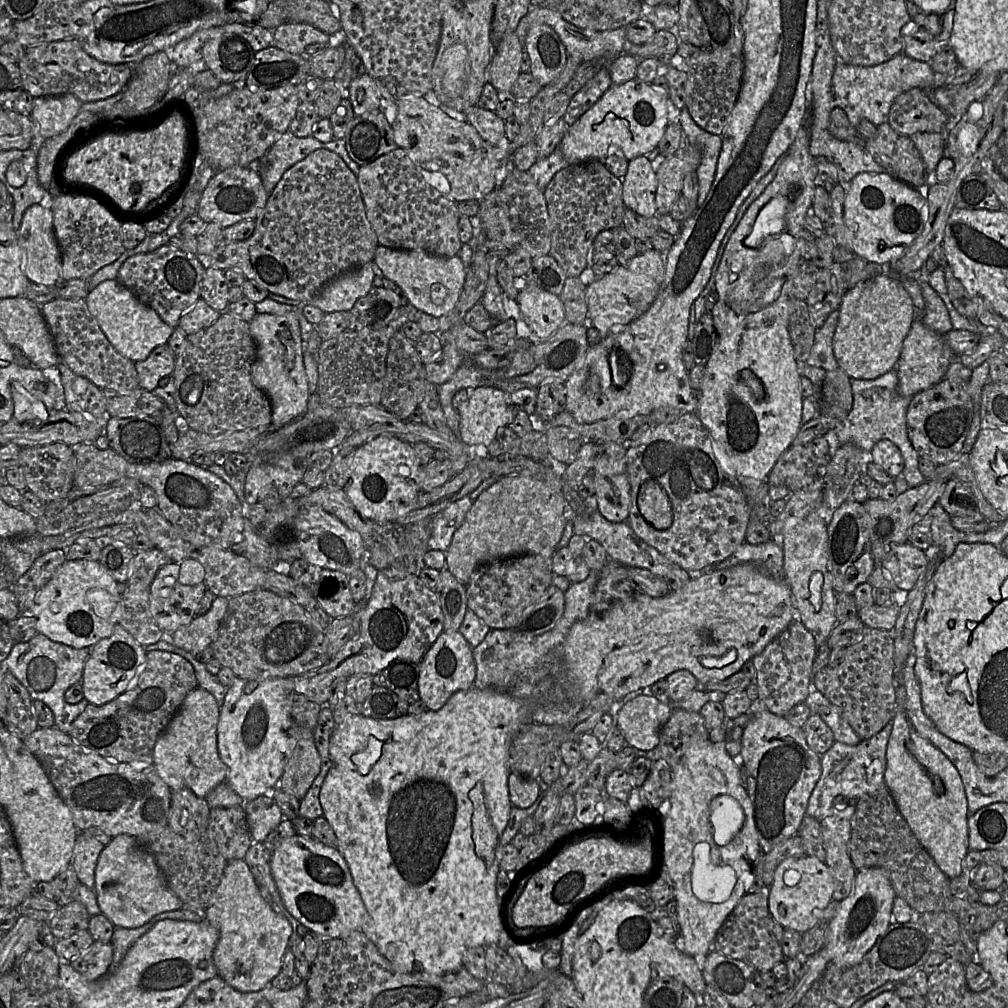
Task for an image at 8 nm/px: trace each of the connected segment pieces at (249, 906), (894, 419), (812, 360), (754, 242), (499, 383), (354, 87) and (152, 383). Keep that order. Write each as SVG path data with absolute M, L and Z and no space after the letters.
M244 859L228 861L222 880L205 910L205 920L219 932L219 940L213 953L218 976L240 992L257 992L271 985L271 980L281 971L292 927L290 922L274 911L270 903L262 896Z
M895 369L876 379L850 380L853 404L850 412L842 424L837 424L829 430L825 437L829 442L829 457L841 446L852 443L864 452L870 452L873 446L882 439L892 441L899 449L904 460L903 474L910 488L923 484L925 477L918 469L919 454L914 449L907 431L907 410L913 396L901 396L897 392L898 376Z
M839 309L831 312L815 332L814 343L806 363L811 366L820 367L826 371L837 369L838 363L833 351L833 337L839 318Z
M792 190L786 195L778 195L765 204L758 213L748 236L748 241L755 248L762 247L768 237L777 237L784 232L785 213L788 207Z
M469 356L468 359L457 369L457 371L448 381L446 381L443 384L437 385L437 392L439 395L441 407L446 417L447 425L458 437L459 437L459 427L460 427L460 415L455 410L452 404L452 399L453 399L453 396L456 394L456 392L458 392L461 389L472 390L479 386L492 385L492 386L501 388L509 395L513 391L526 388L526 385L522 383L515 382L515 381L508 381L504 379L501 376L500 371L483 369L481 367L478 367L473 362L472 357L473 356Z
M368 73L355 77L349 86L348 96L351 100L354 114L378 110L381 106L381 92L373 77Z
M168 343L156 347L145 360L134 362L139 387L152 392L161 378L172 374L175 362L176 357Z

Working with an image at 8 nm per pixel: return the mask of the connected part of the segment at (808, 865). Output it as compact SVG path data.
M810 855L794 856L782 861L774 872L770 885L769 911L785 929L804 933L813 928L821 913L833 900L834 880L823 861Z

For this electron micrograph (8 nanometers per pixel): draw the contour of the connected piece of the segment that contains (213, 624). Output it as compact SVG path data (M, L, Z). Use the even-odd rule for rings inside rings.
M216 596L205 614L195 615L190 623L180 626L174 632L163 631L161 639L190 653L203 650L216 639L228 603L228 597Z

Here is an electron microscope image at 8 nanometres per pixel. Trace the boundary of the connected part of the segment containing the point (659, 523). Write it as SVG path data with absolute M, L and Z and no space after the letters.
M654 480L641 484L638 507L643 518L657 530L668 529L673 522L673 509L667 492Z

